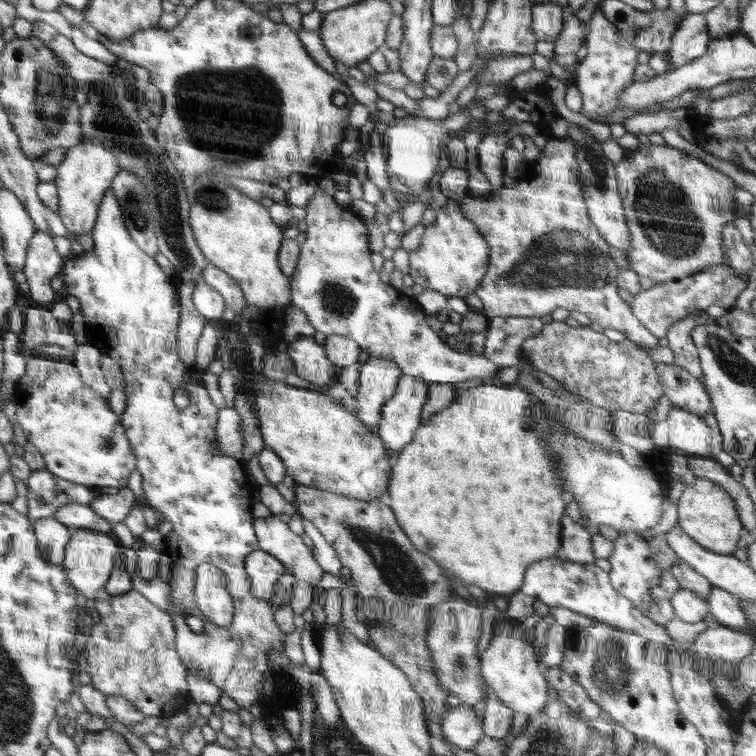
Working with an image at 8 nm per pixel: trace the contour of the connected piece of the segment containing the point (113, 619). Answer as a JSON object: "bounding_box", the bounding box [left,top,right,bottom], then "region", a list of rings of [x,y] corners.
{"bounding_box":[83,589,193,719],"region":[[[130,589],[128,592],[122,593],[121,595],[98,597],[93,606],[93,610],[95,618],[87,625],[86,631],[88,632],[89,639],[87,640],[86,646],[83,650],[86,652],[86,660],[88,663],[87,673],[91,676],[91,684],[94,685],[94,688],[105,696],[124,697],[126,700],[134,703],[134,706],[146,716],[160,716],[167,717],[169,719],[177,712],[186,710],[186,706],[188,706],[188,703],[190,703],[193,698],[190,696],[186,682],[187,666],[182,662],[182,659],[176,650],[175,627],[173,626],[173,622],[169,614],[164,610],[160,610],[157,606],[154,606],[152,602],[150,602],[147,598],[144,598],[140,592],[134,589]]]}

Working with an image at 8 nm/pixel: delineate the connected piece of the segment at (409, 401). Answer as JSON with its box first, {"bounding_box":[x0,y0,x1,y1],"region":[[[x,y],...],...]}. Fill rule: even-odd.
{"bounding_box":[376,375,429,459],"region":[[[403,375],[394,396],[381,409],[376,433],[392,459],[415,437],[429,389],[424,381]]]}

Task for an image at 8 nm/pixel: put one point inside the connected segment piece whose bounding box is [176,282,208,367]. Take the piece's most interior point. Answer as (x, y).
(191, 323)

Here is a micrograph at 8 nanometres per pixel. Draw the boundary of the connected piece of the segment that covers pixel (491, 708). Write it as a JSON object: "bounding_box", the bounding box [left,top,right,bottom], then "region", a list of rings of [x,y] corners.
{"bounding_box":[482,695,514,739],"region":[[[491,695],[484,706],[482,730],[490,738],[503,739],[511,730],[514,711],[498,697]]]}

